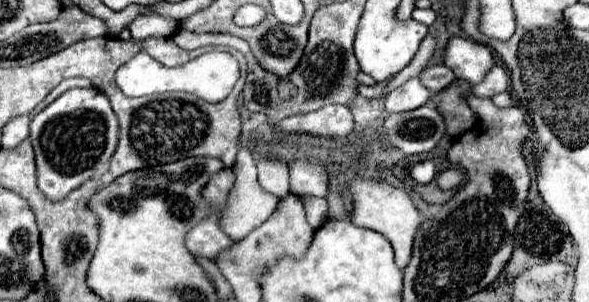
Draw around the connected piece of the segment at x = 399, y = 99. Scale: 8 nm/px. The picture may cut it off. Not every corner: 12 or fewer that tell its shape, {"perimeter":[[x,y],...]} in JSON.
{"perimeter":[[418,77],[384,97],[388,113],[426,105],[432,93]]}

